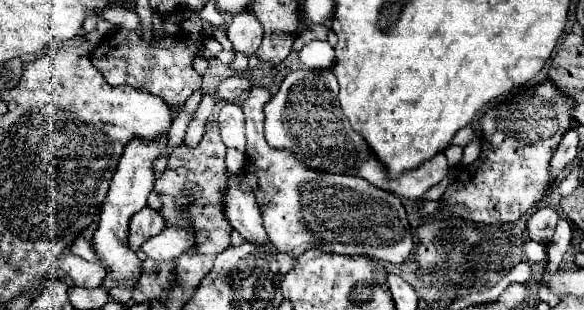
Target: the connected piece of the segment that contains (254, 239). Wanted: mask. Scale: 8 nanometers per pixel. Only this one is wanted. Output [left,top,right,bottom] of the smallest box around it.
[227,175,269,245]

